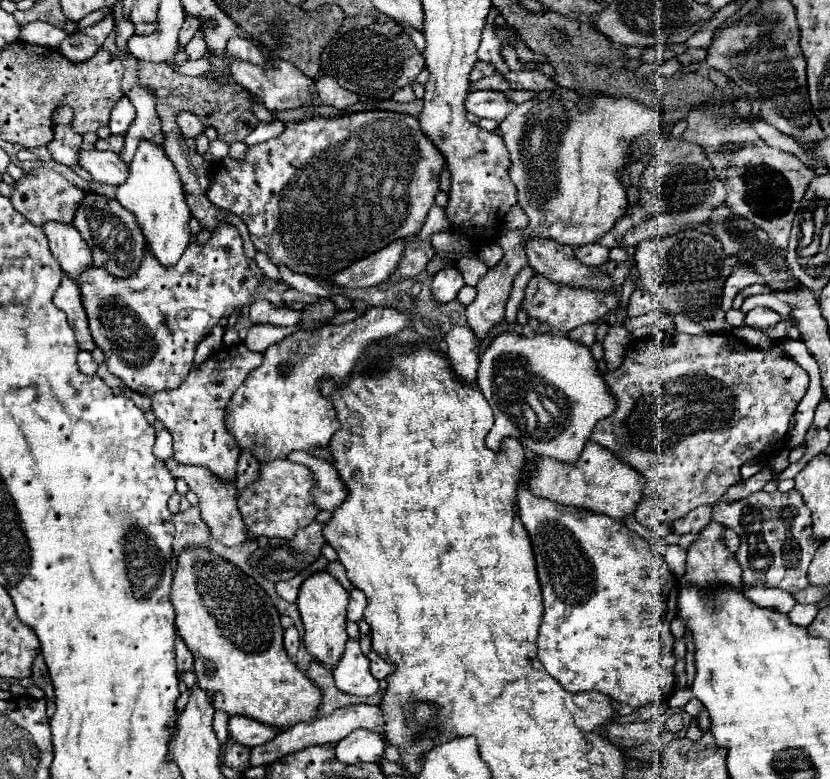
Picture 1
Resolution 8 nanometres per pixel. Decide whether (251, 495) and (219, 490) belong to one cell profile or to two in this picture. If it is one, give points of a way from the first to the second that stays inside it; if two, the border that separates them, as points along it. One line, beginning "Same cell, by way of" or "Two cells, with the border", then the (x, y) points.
Two cells, with the border (237, 495), (236, 500), (239, 511), (241, 512), (241, 515), (243, 516), (243, 521), (245, 522), (247, 529), (249, 530), (250, 536), (252, 537)

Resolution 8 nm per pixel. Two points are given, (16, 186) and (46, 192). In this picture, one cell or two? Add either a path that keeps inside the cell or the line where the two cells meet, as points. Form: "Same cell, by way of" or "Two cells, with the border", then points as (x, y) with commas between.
Same cell, by way of (32, 185)

